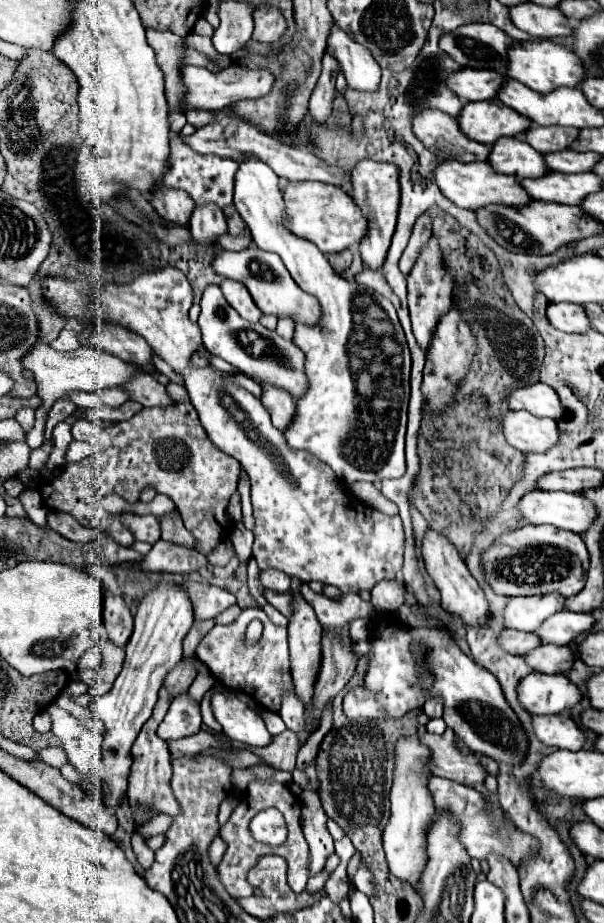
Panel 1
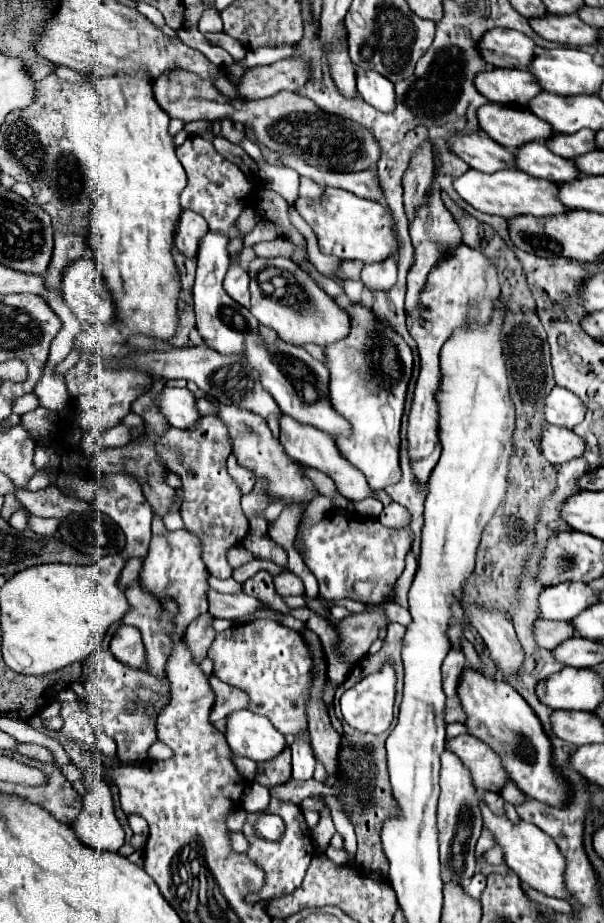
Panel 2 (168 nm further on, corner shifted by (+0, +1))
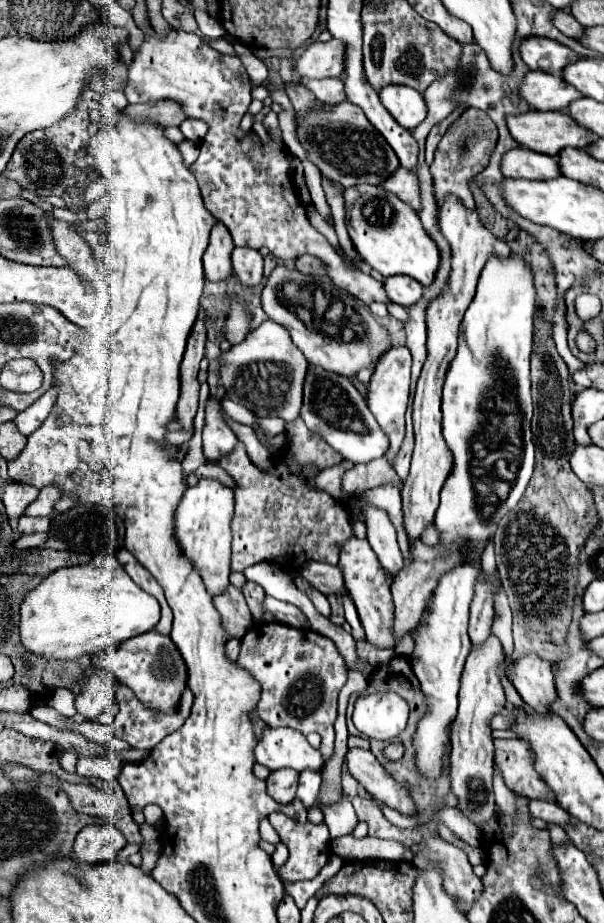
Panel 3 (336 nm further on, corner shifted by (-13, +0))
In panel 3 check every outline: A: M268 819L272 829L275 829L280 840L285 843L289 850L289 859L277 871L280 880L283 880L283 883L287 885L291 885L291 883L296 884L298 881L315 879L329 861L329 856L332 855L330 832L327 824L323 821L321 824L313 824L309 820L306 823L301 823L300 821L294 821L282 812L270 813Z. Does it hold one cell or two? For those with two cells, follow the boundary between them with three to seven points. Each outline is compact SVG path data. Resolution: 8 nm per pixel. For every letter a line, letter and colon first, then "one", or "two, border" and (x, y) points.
A: one

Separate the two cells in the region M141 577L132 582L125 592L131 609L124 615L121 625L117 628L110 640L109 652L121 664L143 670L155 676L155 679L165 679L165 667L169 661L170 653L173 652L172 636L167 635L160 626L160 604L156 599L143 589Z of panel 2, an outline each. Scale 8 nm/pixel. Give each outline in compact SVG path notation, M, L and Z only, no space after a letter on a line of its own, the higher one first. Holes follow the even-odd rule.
M141 577L128 586L125 596L131 609L121 623L138 628L146 648L147 672L155 679L165 679L165 667L173 652L172 636L160 626L161 605L140 585Z
M121 624L109 645L110 654L121 664L147 671L146 648L138 628Z

